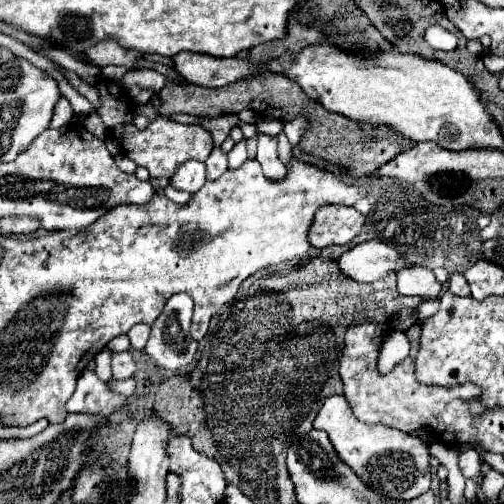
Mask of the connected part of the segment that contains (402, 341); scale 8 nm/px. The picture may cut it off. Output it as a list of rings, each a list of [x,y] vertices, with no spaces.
[[[393,331],[391,337],[383,343],[381,355],[378,357],[377,370],[379,373],[389,373],[395,365],[409,355],[409,339],[403,331]]]

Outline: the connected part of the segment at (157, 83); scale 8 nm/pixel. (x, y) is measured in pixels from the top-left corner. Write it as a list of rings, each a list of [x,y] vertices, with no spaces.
[[[143,69],[143,71],[127,71],[121,79],[119,79],[119,85],[123,89],[129,89],[133,85],[141,85],[141,87],[147,87],[155,93],[159,93],[163,87],[165,87],[167,79],[157,73],[157,71],[151,71],[151,69]]]

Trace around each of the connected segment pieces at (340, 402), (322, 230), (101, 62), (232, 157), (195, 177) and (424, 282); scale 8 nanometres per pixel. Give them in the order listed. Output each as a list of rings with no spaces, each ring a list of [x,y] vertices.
[[[333,395],[323,403],[321,411],[313,421],[313,427],[327,431],[341,461],[349,465],[357,473],[357,477],[365,481],[365,485],[377,491],[379,495],[409,501],[429,489],[431,477],[429,477],[427,445],[419,437],[407,435],[391,427],[361,423],[353,415],[343,395]]]
[[[327,205],[315,213],[309,229],[309,243],[313,247],[343,245],[359,235],[365,217],[347,205]]]
[[[105,41],[89,47],[89,57],[95,65],[105,67],[105,65],[125,65],[127,69],[133,69],[133,63],[141,57],[139,51],[125,49],[119,43]]]
[[[237,143],[233,147],[233,151],[227,155],[229,157],[229,169],[239,169],[245,161],[247,161],[247,149],[245,149],[245,143]]]
[[[185,161],[177,167],[177,173],[171,177],[171,187],[187,193],[197,193],[205,183],[205,169],[199,161]]]
[[[413,265],[413,267],[407,267],[405,271],[399,271],[397,281],[399,281],[401,295],[419,295],[421,299],[435,299],[443,291],[433,271],[421,265]]]

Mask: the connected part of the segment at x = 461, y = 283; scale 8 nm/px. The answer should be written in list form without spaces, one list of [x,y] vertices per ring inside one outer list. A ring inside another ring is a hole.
[[[455,273],[455,275],[449,279],[449,291],[455,293],[455,295],[459,295],[459,297],[471,295],[469,285],[467,285],[467,281],[465,281],[465,277],[463,277],[461,273]]]

